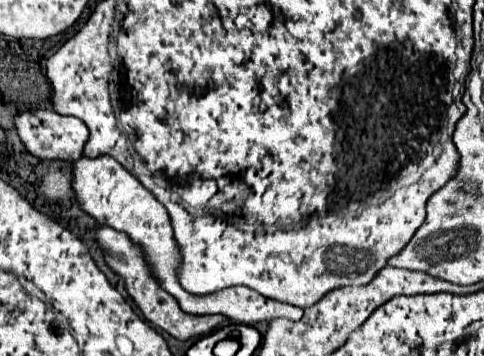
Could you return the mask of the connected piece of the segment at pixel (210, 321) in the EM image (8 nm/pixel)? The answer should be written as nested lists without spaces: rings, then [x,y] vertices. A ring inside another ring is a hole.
[[[99,226],[97,234],[97,244],[103,252],[103,258],[107,262],[107,266],[119,274],[123,280],[125,280],[125,290],[127,294],[133,298],[133,302],[139,306],[139,310],[143,312],[143,316],[163,328],[165,332],[169,332],[173,338],[177,340],[189,340],[189,338],[197,338],[197,336],[205,336],[209,332],[213,332],[225,318],[219,318],[219,316],[207,316],[207,318],[195,318],[191,314],[183,314],[183,310],[179,310],[179,304],[175,302],[175,298],[171,298],[171,294],[167,294],[159,282],[155,282],[155,278],[151,276],[149,268],[147,268],[147,262],[143,258],[143,254],[139,252],[139,248],[123,234],[123,232],[117,232],[109,226]]]

